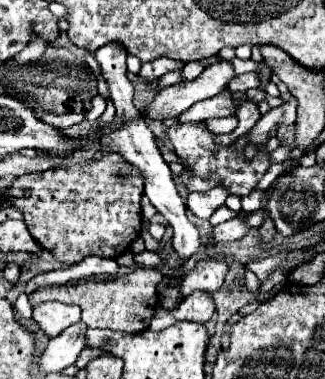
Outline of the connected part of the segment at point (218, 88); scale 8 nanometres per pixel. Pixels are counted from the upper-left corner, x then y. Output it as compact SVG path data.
M232 62L210 64L196 80L162 88L144 114L148 118L176 118L192 104L228 90L232 78L236 78Z

